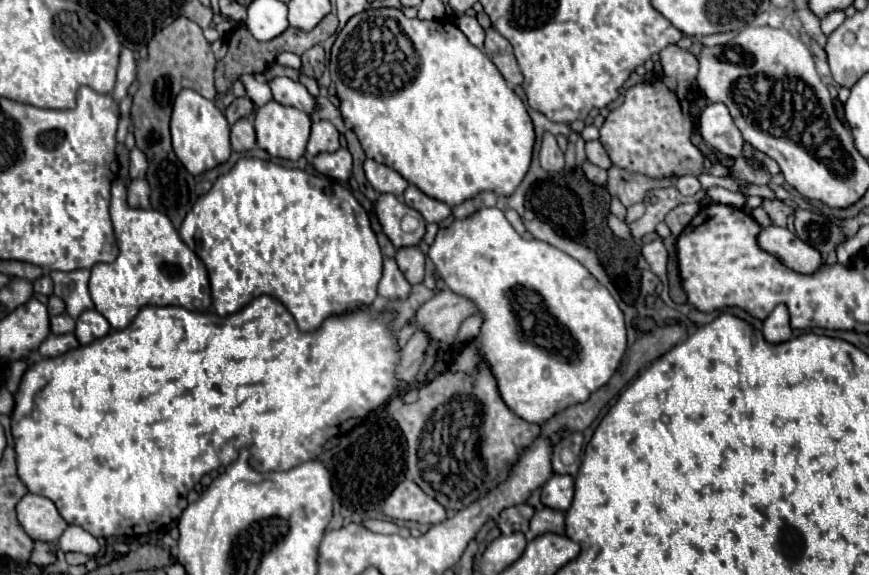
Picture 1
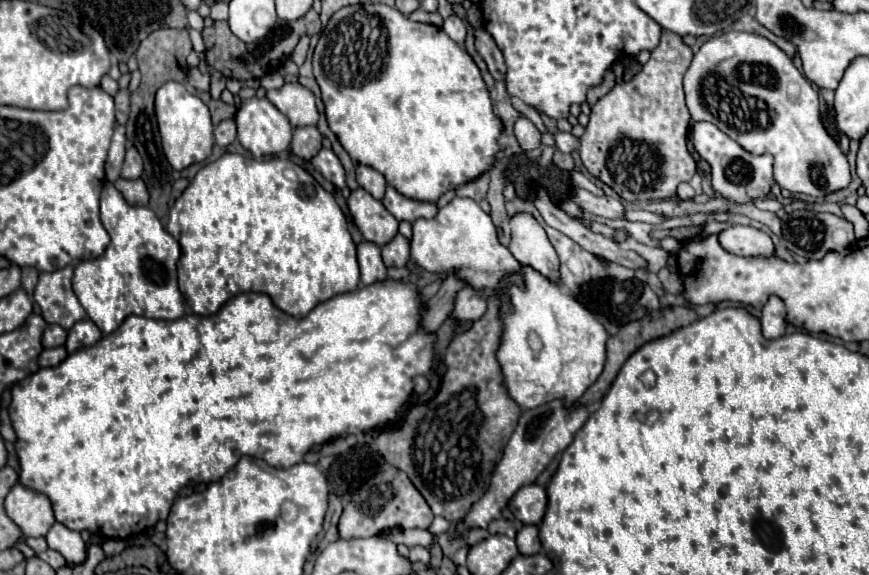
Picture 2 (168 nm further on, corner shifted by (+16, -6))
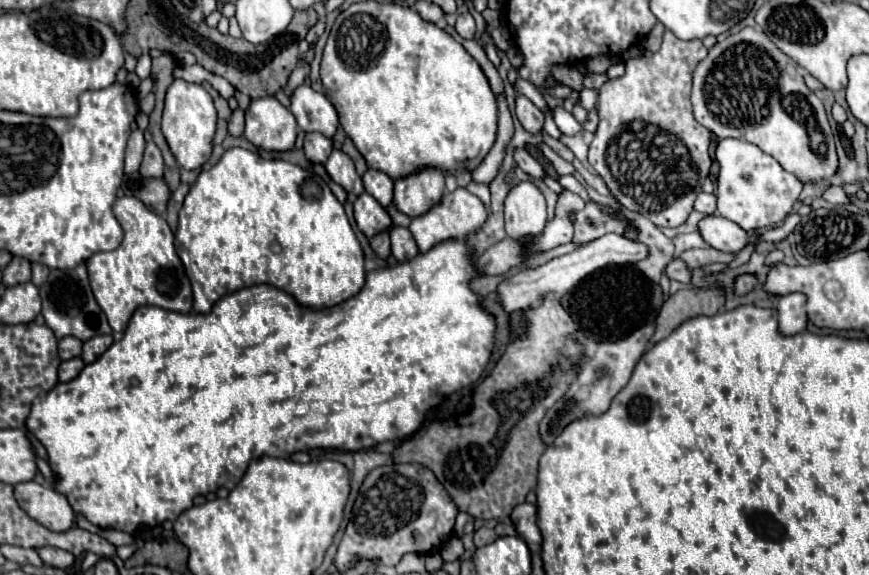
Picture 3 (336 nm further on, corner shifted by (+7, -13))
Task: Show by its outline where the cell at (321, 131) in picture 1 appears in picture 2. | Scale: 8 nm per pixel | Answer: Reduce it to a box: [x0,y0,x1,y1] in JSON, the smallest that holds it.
[290,126,322,160]

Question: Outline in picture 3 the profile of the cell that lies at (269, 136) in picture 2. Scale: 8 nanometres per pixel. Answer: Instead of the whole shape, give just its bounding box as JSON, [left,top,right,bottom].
[245,97,297,151]

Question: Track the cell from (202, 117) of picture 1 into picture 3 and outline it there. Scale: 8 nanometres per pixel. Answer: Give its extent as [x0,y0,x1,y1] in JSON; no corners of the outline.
[163,79,217,169]

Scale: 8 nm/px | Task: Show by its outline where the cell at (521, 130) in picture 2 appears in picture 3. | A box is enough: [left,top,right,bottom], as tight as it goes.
[515,95,543,133]

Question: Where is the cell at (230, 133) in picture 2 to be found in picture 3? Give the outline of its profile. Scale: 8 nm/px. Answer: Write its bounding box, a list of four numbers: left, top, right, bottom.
[229,109,245,137]

